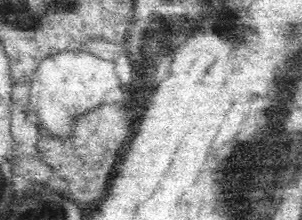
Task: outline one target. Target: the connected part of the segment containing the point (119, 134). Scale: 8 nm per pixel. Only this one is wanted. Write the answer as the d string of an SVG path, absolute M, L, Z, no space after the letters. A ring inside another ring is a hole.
M103 104L97 108L88 110L87 112L75 115L70 121L69 132L64 136L57 136L50 132L47 128L43 128L38 124L37 128L37 152L40 157L49 167L57 172L68 183L69 196L73 202L87 202L87 204L100 203L108 191L107 178L114 168L118 150L122 148L126 137L132 134L134 122L131 108L125 104Z

